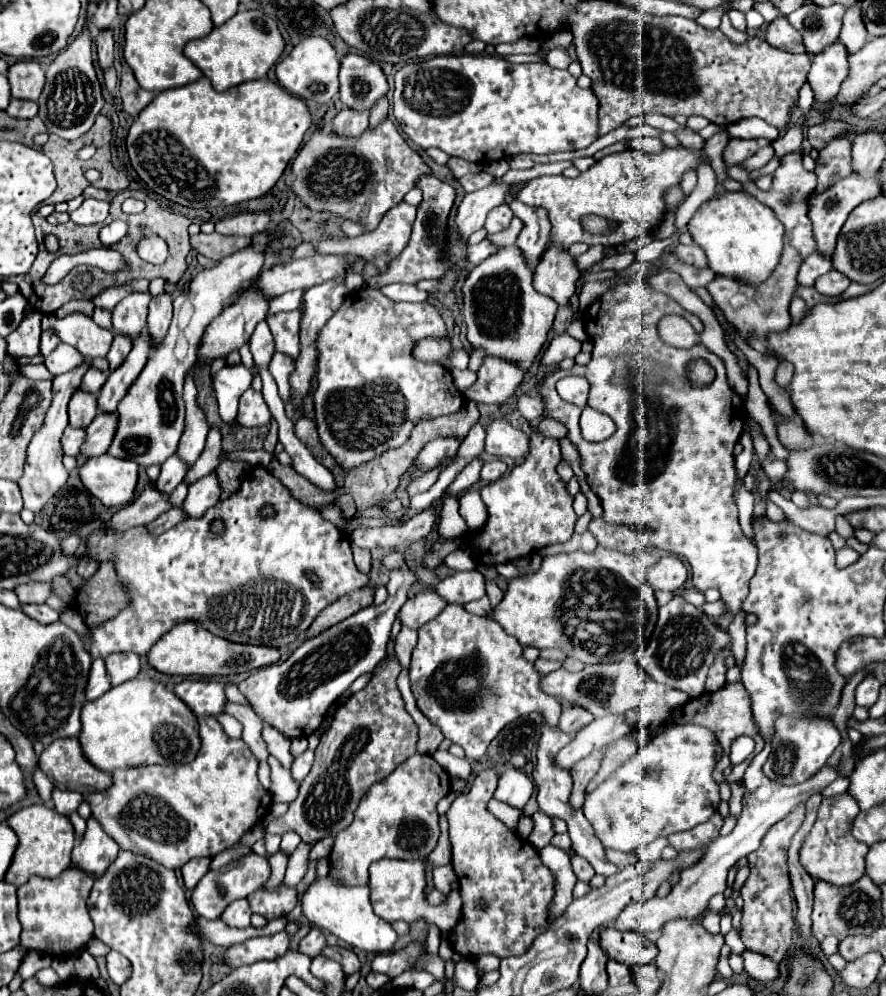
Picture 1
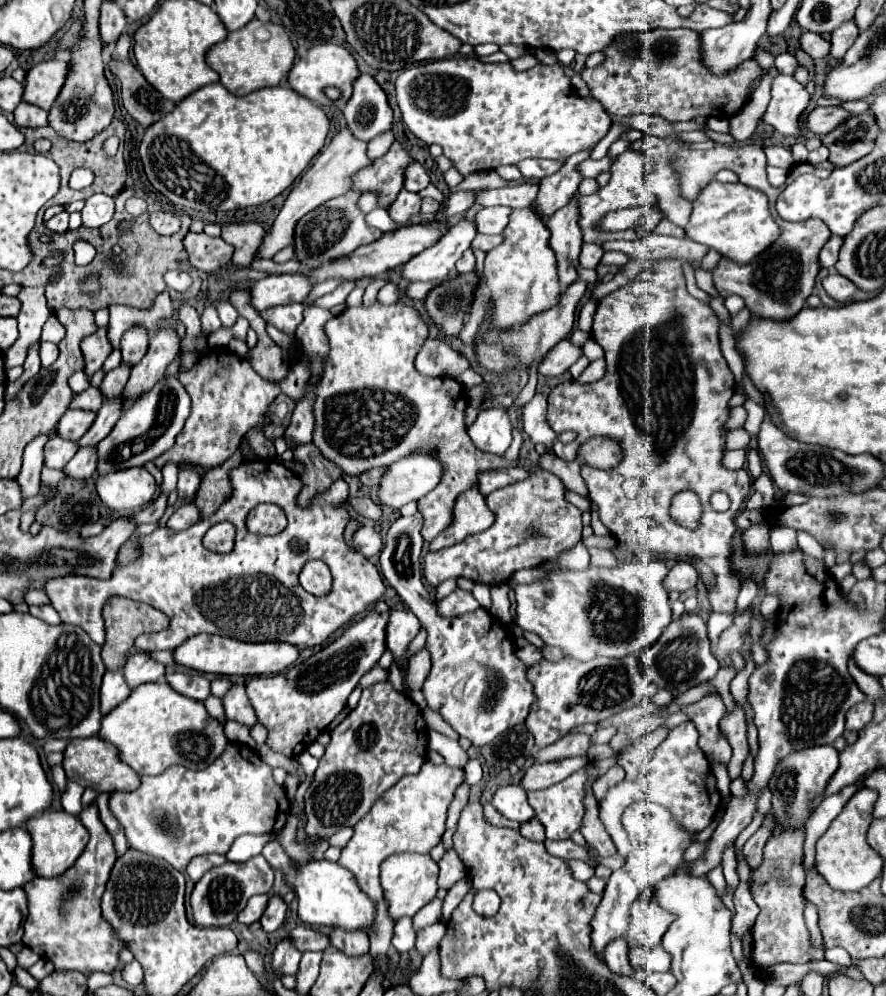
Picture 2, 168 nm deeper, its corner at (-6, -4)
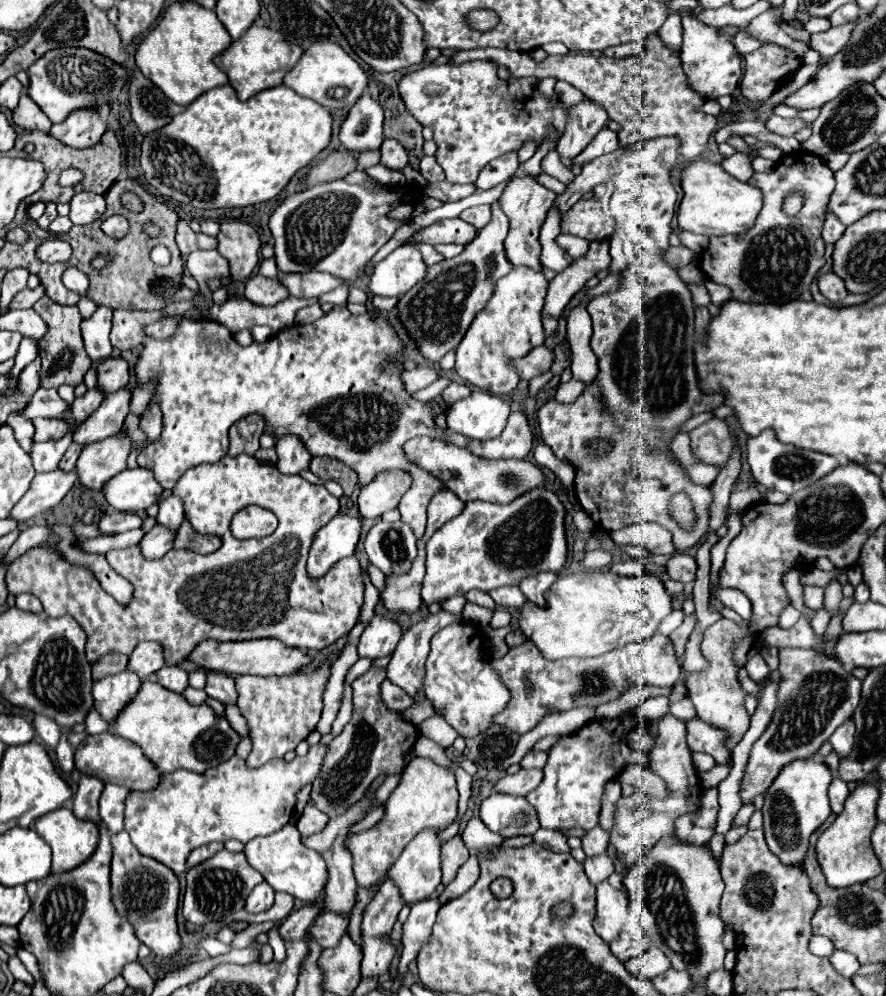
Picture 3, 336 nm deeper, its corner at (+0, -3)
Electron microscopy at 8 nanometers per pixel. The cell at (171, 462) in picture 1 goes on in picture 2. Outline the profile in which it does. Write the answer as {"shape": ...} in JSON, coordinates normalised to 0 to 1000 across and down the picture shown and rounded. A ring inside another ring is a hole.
{"shape":[[[181,495],[176,503],[172,503],[165,509],[160,509],[160,513],[151,515],[149,519],[153,521],[153,525],[176,525],[176,523],[183,521],[183,517],[187,513],[187,507],[190,507],[190,497]]]}

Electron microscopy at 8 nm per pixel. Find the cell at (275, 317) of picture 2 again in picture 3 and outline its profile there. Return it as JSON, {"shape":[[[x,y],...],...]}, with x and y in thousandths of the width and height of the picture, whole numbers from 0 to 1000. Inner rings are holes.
{"shape":[[[289,275],[289,279],[280,279],[275,297],[287,305],[307,307],[321,301],[325,297],[325,291],[321,291],[316,279],[300,279],[296,275]]]}

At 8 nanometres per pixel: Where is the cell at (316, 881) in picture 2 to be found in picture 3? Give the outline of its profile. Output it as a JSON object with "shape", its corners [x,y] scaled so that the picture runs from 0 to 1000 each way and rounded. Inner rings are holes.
{"shape":[[[323,827],[318,833],[305,839],[291,839],[280,843],[275,849],[275,857],[282,869],[289,871],[312,896],[325,896],[336,904],[354,906],[368,890],[370,873],[366,861],[357,853],[341,847],[341,839],[332,827]]]}

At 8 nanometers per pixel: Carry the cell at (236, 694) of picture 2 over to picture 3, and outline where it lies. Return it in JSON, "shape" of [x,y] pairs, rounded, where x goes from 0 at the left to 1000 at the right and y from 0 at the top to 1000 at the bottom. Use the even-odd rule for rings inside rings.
{"shape":[[[235,675],[233,677],[233,697],[253,705],[253,707],[266,707],[266,693],[264,693],[264,683],[257,677],[248,675]]]}

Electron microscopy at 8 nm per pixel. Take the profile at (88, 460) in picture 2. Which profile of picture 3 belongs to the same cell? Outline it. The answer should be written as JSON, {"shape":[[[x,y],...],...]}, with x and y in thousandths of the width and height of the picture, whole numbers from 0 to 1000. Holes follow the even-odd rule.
{"shape":[[[61,472],[52,476],[41,476],[32,496],[27,496],[27,500],[23,500],[23,504],[14,510],[11,520],[18,524],[29,524],[45,514],[59,512],[68,506],[68,502],[77,496],[86,482],[86,474],[74,476],[70,472]]]}

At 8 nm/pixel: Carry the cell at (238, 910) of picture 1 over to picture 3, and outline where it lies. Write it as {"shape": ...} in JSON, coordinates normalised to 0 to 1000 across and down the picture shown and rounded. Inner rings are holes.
{"shape":[[[293,886],[284,898],[278,904],[278,914],[280,916],[300,916],[309,908],[309,894],[302,890],[302,886]]]}

